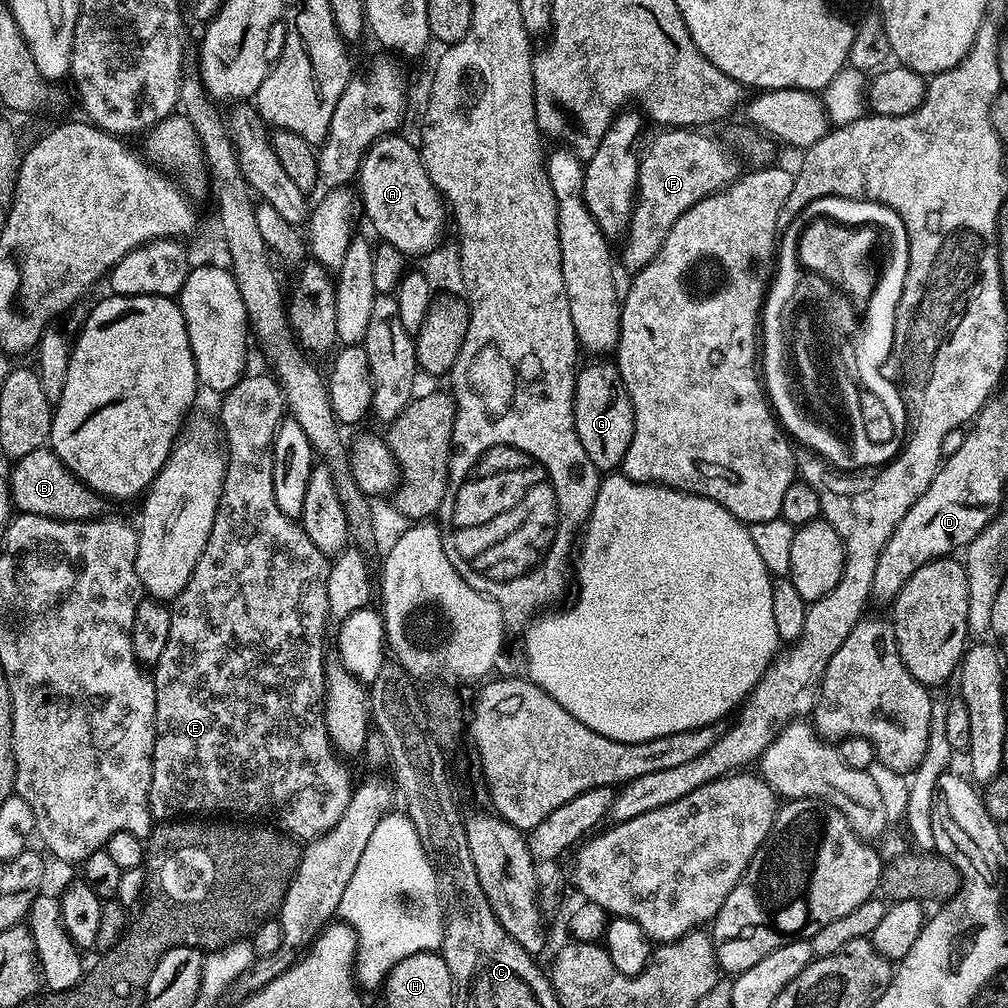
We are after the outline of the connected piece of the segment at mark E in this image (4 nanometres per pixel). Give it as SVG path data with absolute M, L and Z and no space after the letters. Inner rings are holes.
M245 374L239 382L223 393L220 404L220 416L218 415L218 423L222 429L222 438L226 443L226 455L228 457L228 465L224 471L224 485L222 486L222 494L218 502L218 510L214 514L214 526L210 530L210 538L206 542L206 550L202 550L202 558L198 558L198 566L194 566L194 574L190 574L190 582L186 582L186 586L178 593L176 599L171 601L170 607L170 635L166 642L166 647L162 649L162 658L158 658L158 662L154 666L151 673L152 681L156 687L156 705L154 706L154 718L156 719L156 737L154 738L154 754L152 755L152 781L150 782L150 794L148 795L148 809L152 811L153 821L171 822L177 818L192 818L197 814L195 812L225 812L225 817L236 818L232 816L265 816L265 821L271 822L277 829L283 830L287 835L295 838L300 842L311 842L317 840L320 836L326 835L328 831L338 822L338 818L342 818L342 810L346 810L346 802L350 802L352 790L354 787L354 779L348 773L348 768L343 764L341 753L338 751L332 739L328 737L328 727L326 726L326 718L324 717L324 704L326 701L326 693L328 690L329 677L324 676L324 639L328 636L328 620L330 621L330 613L328 611L328 595L326 594L326 584L330 582L330 570L332 565L329 557L325 556L322 550L318 550L318 546L314 546L314 542L310 542L310 538L306 538L304 527L299 524L293 517L282 514L282 510L278 510L278 502L274 502L274 462L272 461L272 443L276 437L278 426L286 418L286 407L283 390L279 381L268 376L252 376Z

